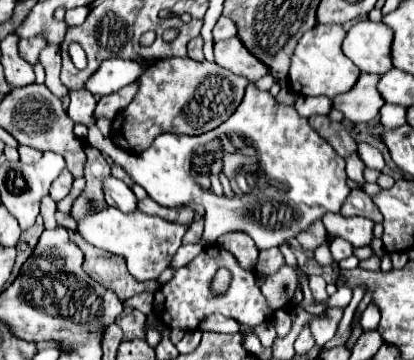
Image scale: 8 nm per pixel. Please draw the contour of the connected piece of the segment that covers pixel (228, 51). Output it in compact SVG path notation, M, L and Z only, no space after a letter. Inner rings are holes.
M230 37L226 41L218 41L214 45L216 63L224 69L230 69L236 75L242 75L250 81L258 81L266 75L266 65L262 65L248 49L242 45L240 37Z

